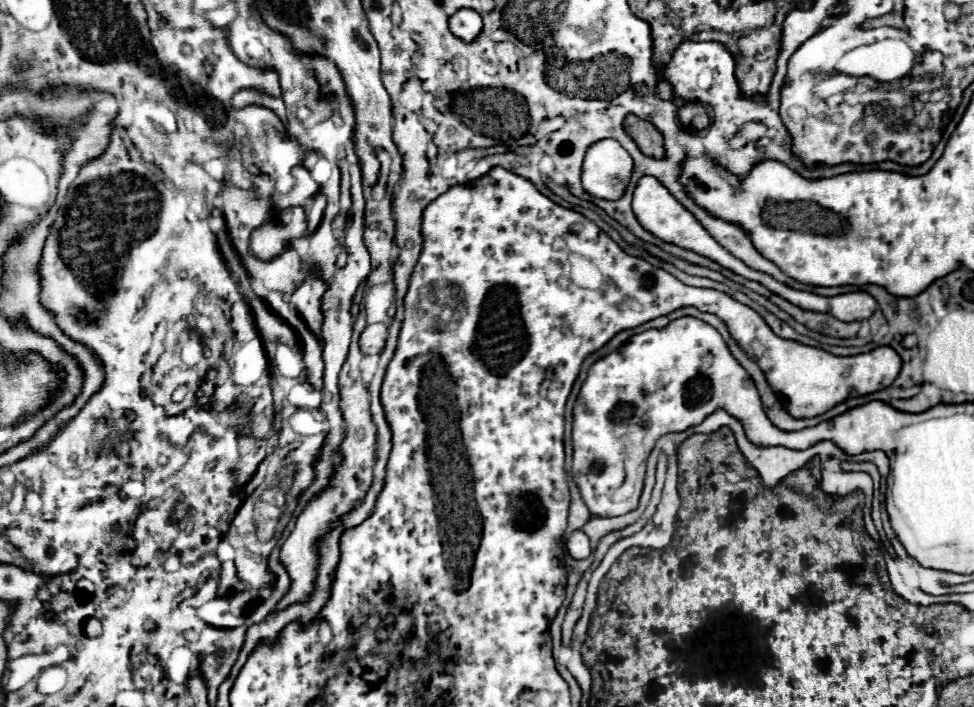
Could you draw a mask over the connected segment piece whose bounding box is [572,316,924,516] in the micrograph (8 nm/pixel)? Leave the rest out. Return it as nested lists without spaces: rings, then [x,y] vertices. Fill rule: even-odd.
[[[684,316],[662,330],[634,334],[624,348],[620,346],[608,356],[596,360],[588,370],[588,378],[582,384],[574,406],[572,426],[572,472],[588,510],[594,516],[622,516],[634,510],[642,494],[646,458],[654,448],[654,442],[668,432],[684,432],[702,424],[702,420],[716,410],[726,410],[730,416],[740,420],[748,440],[756,446],[804,450],[816,442],[832,440],[850,456],[872,450],[892,454],[892,432],[900,426],[924,420],[922,412],[902,416],[902,412],[890,404],[872,400],[836,416],[834,420],[820,422],[814,428],[798,432],[778,430],[764,414],[752,378],[734,360],[718,330],[698,318]],[[638,426],[646,430],[646,454],[630,454],[628,450],[628,432]]]

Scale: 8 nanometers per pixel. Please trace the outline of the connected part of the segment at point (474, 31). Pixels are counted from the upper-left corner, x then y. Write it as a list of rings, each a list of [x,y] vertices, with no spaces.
[[[462,10],[462,12],[456,12],[454,16],[450,16],[452,34],[464,42],[474,42],[480,36],[482,28],[484,28],[482,18],[474,10]]]

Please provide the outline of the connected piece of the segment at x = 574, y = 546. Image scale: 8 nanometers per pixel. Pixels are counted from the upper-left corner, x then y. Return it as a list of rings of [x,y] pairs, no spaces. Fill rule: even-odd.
[[[572,534],[566,540],[566,548],[568,548],[568,552],[570,552],[572,558],[588,558],[590,552],[592,552],[586,534]]]

